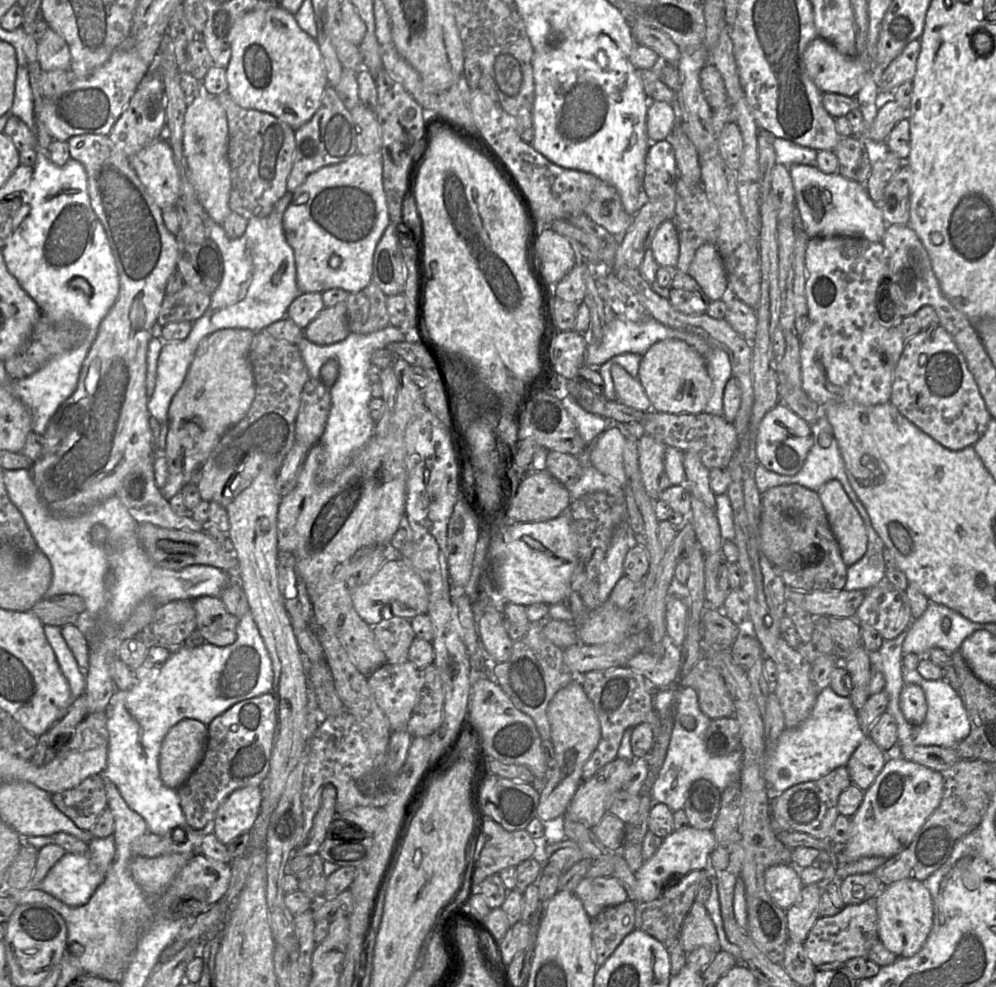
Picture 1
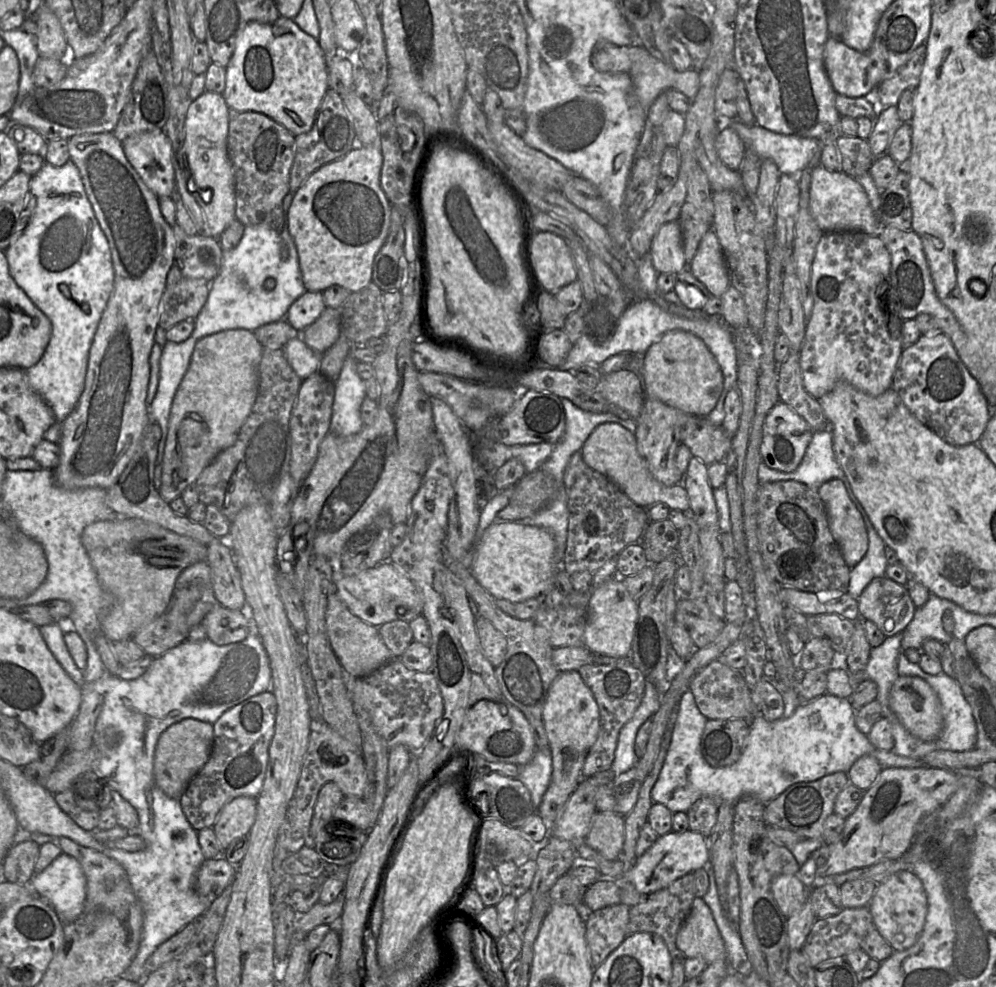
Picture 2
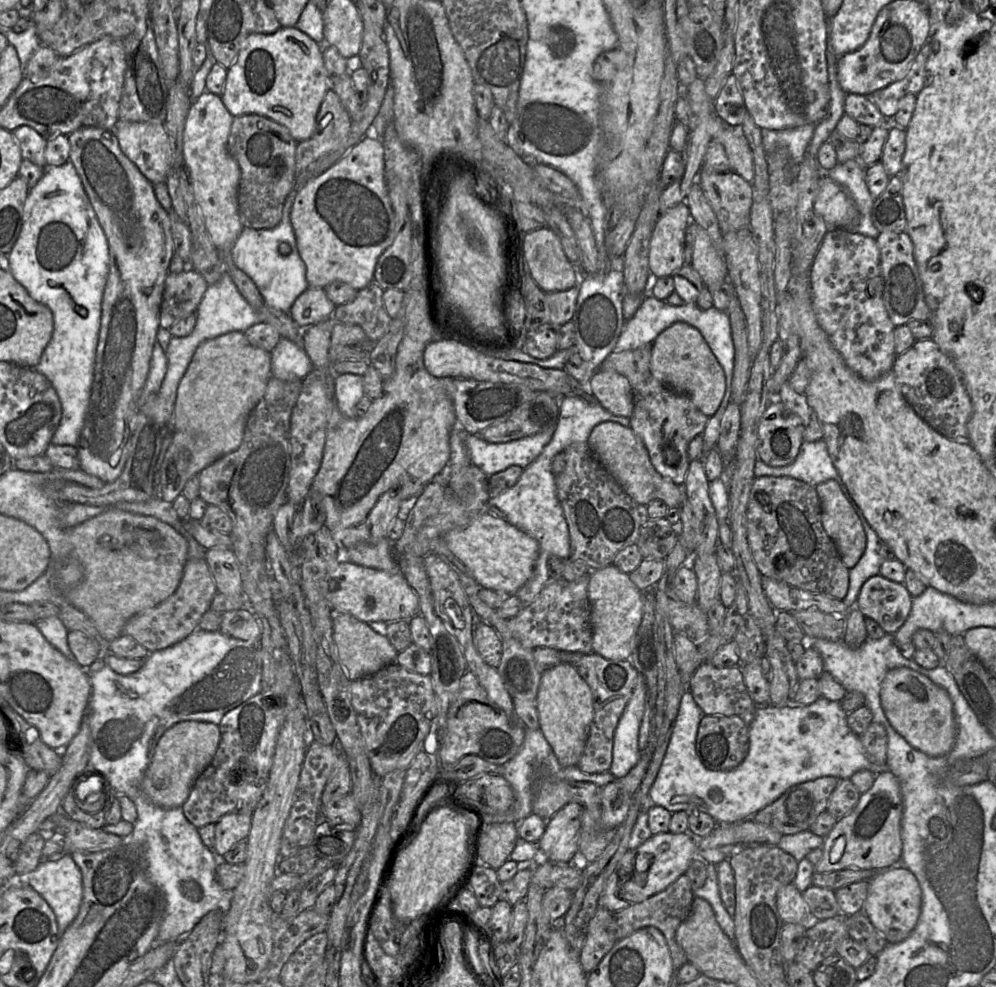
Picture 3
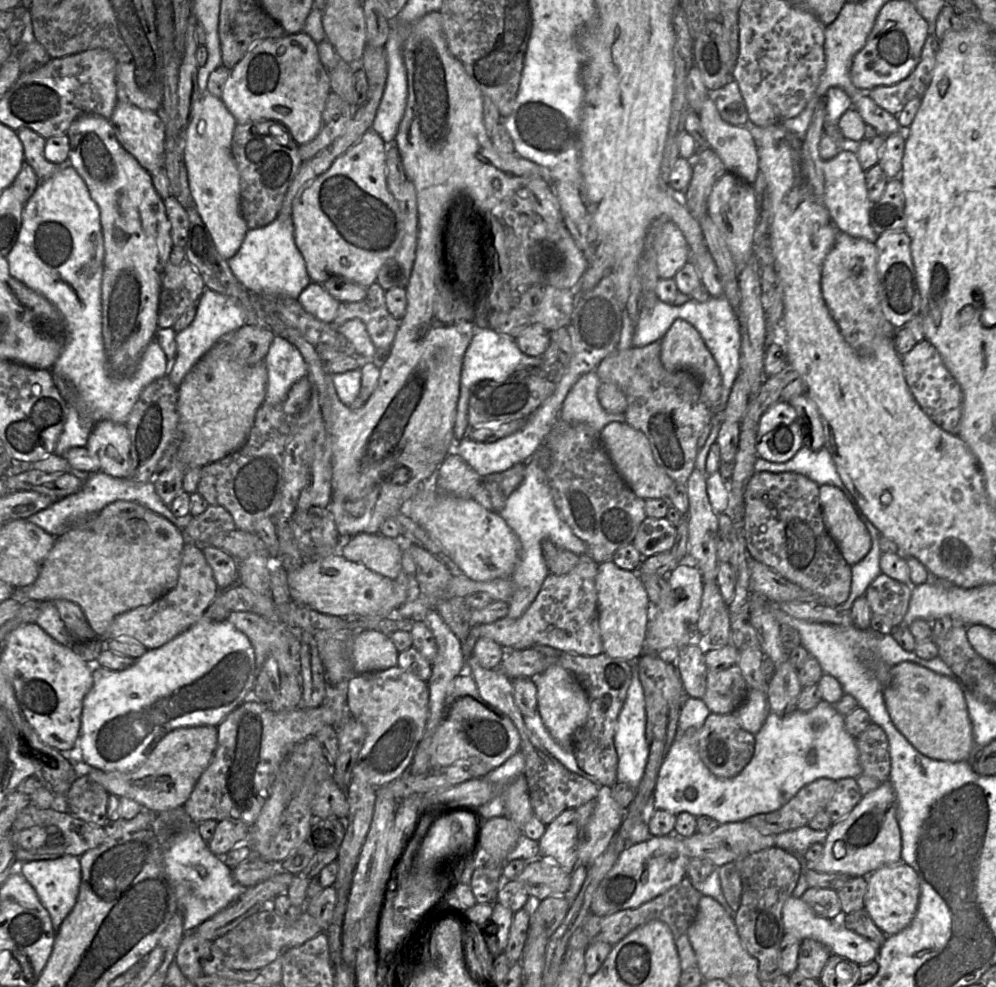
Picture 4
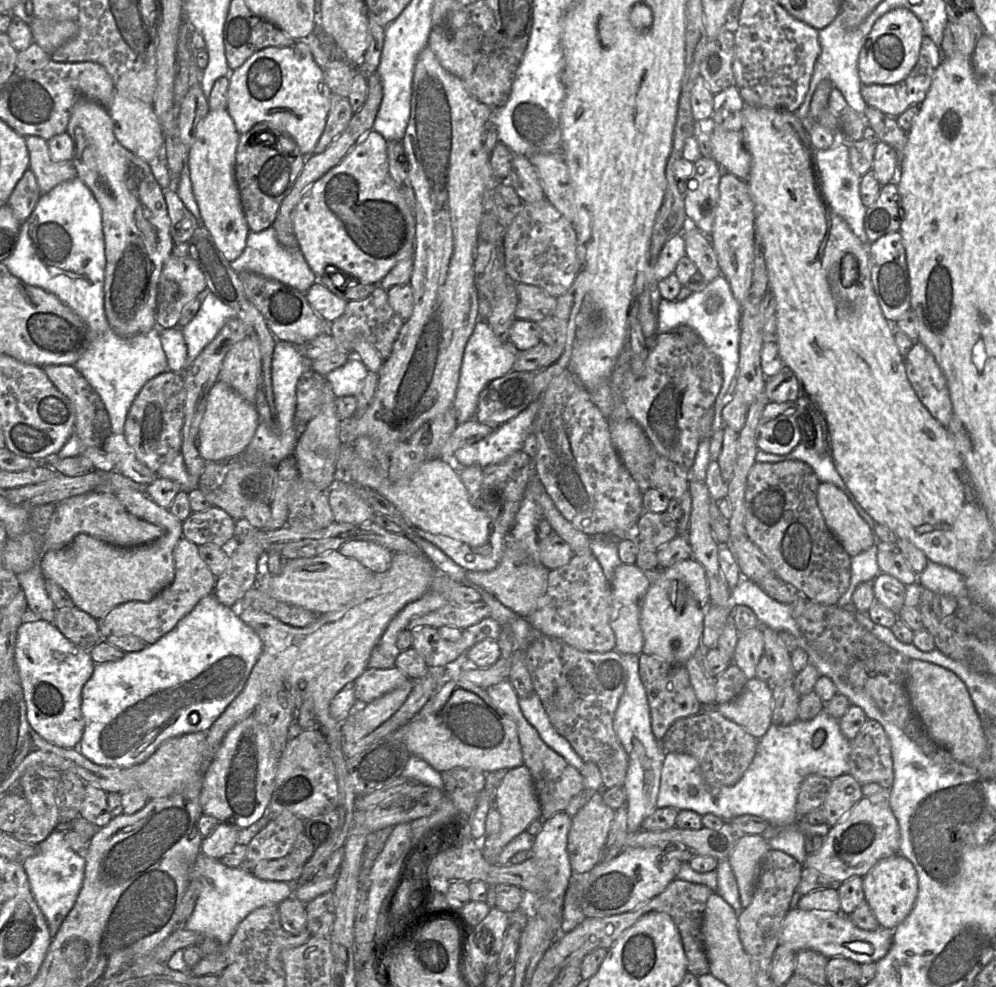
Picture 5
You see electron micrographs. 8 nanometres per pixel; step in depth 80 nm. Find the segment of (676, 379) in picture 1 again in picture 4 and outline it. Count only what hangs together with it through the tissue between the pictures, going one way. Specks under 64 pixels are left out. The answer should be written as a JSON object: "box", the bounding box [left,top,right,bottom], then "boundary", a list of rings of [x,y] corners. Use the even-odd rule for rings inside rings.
{"box":[660,320,722,415],"boundary":[[[675,320],[661,339],[660,359],[668,371],[686,369],[699,377],[702,398],[713,415],[714,407],[718,404],[722,393],[722,378],[719,367],[699,332],[687,321]]]}

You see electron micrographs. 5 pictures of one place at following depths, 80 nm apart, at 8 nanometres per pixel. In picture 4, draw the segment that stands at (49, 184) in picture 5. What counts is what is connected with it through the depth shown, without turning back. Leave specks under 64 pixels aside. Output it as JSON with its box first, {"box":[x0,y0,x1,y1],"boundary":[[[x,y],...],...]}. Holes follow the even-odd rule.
{"box":[16,128,63,181],"boundary":[[[22,128],[16,132],[24,148],[25,161],[33,168],[40,181],[49,179],[63,167],[46,159],[47,139],[29,128]]]}

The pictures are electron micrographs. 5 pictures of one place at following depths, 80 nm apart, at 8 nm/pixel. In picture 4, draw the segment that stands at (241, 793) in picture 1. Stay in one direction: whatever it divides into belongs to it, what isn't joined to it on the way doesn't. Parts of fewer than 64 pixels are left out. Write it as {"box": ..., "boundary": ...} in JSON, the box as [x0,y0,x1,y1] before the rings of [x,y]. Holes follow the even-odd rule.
{"box":[207,819,248,856],"boundary":[[[224,819],[217,823],[211,840],[207,843],[213,854],[224,856],[248,836],[248,825],[240,820]]]}

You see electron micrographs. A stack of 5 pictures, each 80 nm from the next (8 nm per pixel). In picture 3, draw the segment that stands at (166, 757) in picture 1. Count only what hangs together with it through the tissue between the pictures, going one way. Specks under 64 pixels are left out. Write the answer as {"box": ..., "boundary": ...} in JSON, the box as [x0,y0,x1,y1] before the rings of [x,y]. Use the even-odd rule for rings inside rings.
{"box":[141,720,219,808],"boundary":[[[187,720],[167,729],[159,738],[141,781],[142,793],[157,806],[181,808],[196,779],[212,761],[219,741],[219,727],[210,722]]]}

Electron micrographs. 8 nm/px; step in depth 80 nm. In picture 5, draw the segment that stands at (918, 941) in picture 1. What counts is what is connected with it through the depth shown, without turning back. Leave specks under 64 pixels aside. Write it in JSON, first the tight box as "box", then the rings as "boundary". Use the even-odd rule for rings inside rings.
{"box":[863,853,918,930],"boundary":[[[900,853],[880,860],[863,876],[864,898],[880,927],[895,930],[911,912],[918,895],[918,875],[915,867]]]}

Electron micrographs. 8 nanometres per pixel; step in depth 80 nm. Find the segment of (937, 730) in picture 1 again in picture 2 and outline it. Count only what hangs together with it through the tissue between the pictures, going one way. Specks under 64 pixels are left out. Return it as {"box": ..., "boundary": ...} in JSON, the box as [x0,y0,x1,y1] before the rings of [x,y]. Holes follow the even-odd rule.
{"box":[897,652,977,759],"boundary":[[[902,652],[899,653],[897,659],[897,669],[899,676],[916,676],[924,679],[936,692],[942,708],[943,715],[943,730],[941,734],[932,741],[923,741],[911,733],[900,722],[900,730],[903,732],[902,736],[912,743],[912,757],[923,759],[926,754],[934,750],[948,750],[955,752],[968,751],[975,748],[977,742],[977,727],[973,717],[972,709],[967,700],[965,699],[963,692],[958,682],[944,672],[938,675],[931,675],[924,672],[917,663],[912,663],[904,656]]]}

